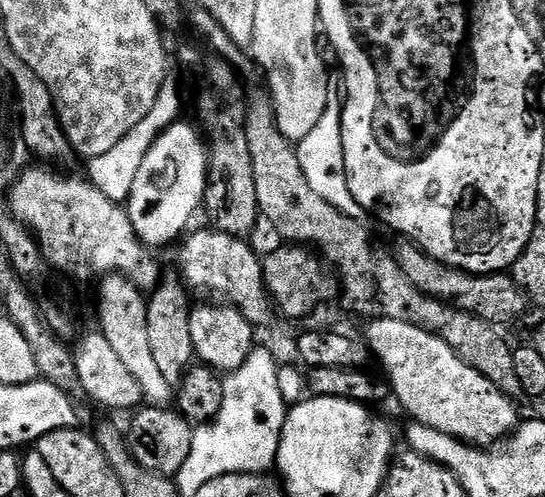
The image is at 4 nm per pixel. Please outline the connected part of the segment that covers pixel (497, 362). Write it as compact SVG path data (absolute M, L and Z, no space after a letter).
M250 102L246 106L245 132L247 149L251 149L258 212L264 222L266 219L285 238L282 240L286 244L308 245L319 252L339 280L339 300L343 310L353 315L369 316L380 312L386 319L407 321L447 341L447 345L455 349L463 362L471 365L471 369L483 373L483 377L487 377L487 381L491 381L491 385L495 385L495 389L499 389L508 399L517 401L522 398L511 343L497 332L500 330L494 324L419 293L419 289L415 289L401 272L392 254L386 248L384 251L373 244L362 220L345 216L311 190L300 169L296 146L285 139L277 128L272 102Z

